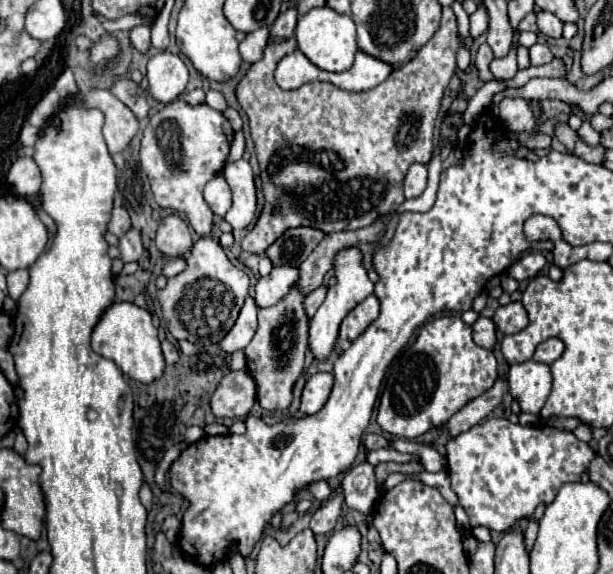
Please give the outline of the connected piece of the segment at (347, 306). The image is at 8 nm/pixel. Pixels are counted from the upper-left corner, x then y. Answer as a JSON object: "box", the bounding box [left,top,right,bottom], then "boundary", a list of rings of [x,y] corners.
{"box":[309,247,373,361],"boundary":[[[347,247],[347,249],[337,253],[337,257],[335,257],[335,277],[337,277],[337,285],[329,287],[327,299],[317,309],[317,313],[313,315],[311,327],[309,327],[309,349],[311,349],[311,353],[317,361],[325,361],[331,355],[331,351],[335,347],[335,341],[339,337],[339,325],[345,319],[345,315],[373,293],[373,283],[369,281],[365,267],[361,267],[361,253],[355,247]]]}

